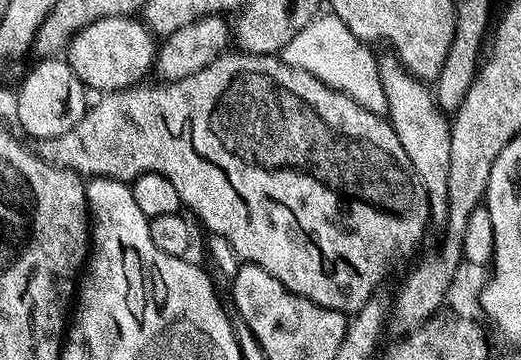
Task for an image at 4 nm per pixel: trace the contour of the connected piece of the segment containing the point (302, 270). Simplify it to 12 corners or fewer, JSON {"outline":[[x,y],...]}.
{"outline":[[274,54],[113,90],[33,149],[157,172],[352,315],[431,209],[397,132]]}

